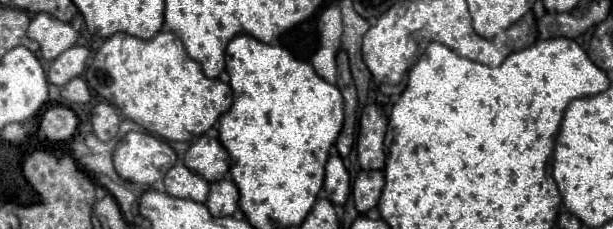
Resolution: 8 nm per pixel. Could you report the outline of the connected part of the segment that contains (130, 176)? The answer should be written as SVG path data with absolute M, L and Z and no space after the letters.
M129 132L115 146L115 170L127 182L151 186L153 182L161 180L167 170L167 166L157 168L153 164L155 154L167 154L171 158L171 164L175 164L177 160L173 148L165 140L153 138L147 132Z

